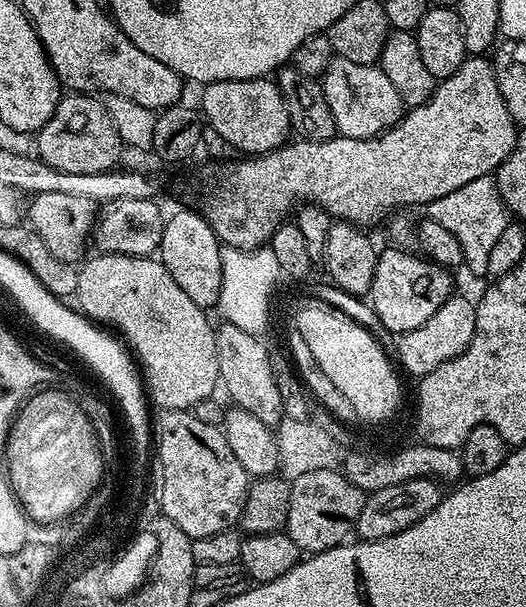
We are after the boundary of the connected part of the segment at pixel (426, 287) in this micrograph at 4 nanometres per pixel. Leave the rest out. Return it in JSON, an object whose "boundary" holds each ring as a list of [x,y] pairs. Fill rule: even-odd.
{"boundary":[[[407,249],[395,250],[399,251],[378,252],[369,302],[377,317],[381,317],[381,325],[385,325],[385,329],[392,336],[398,337],[409,333],[409,329],[417,329],[420,325],[425,325],[425,321],[429,321],[429,317],[433,317],[433,313],[437,313],[441,305],[445,305],[445,301],[453,294],[453,287],[451,287],[452,272],[448,268],[441,267],[426,257],[420,257],[418,254],[410,255],[409,252],[403,251]]]}

